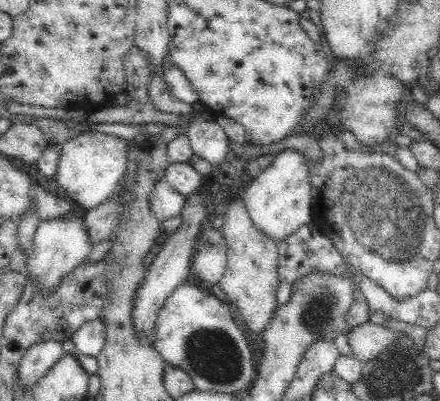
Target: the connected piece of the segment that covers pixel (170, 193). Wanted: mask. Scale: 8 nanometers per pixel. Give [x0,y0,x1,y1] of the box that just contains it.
[149,178,186,222]

